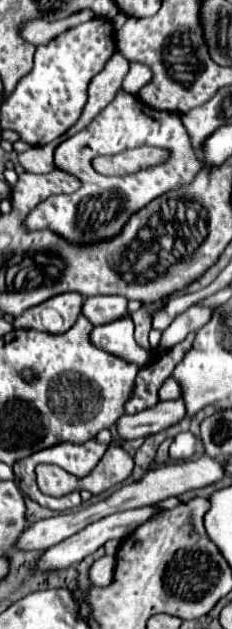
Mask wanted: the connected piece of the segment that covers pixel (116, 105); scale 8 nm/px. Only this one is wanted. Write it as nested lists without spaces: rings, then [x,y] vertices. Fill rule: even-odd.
[[[123,90],[118,91],[115,99],[103,109],[103,113],[83,131],[65,139],[55,149],[55,167],[77,175],[83,187],[71,195],[57,195],[41,201],[27,217],[27,231],[43,231],[51,229],[59,237],[75,245],[91,245],[97,241],[107,241],[111,237],[121,235],[123,227],[139,209],[149,205],[153,199],[185,185],[195,179],[201,171],[201,161],[193,153],[191,137],[181,122],[181,115],[171,111],[157,111],[147,106],[136,95]],[[153,145],[171,151],[171,159],[167,163],[141,169],[137,173],[129,173],[123,177],[105,177],[95,173],[91,167],[91,159],[96,156],[117,155],[125,149]]]

